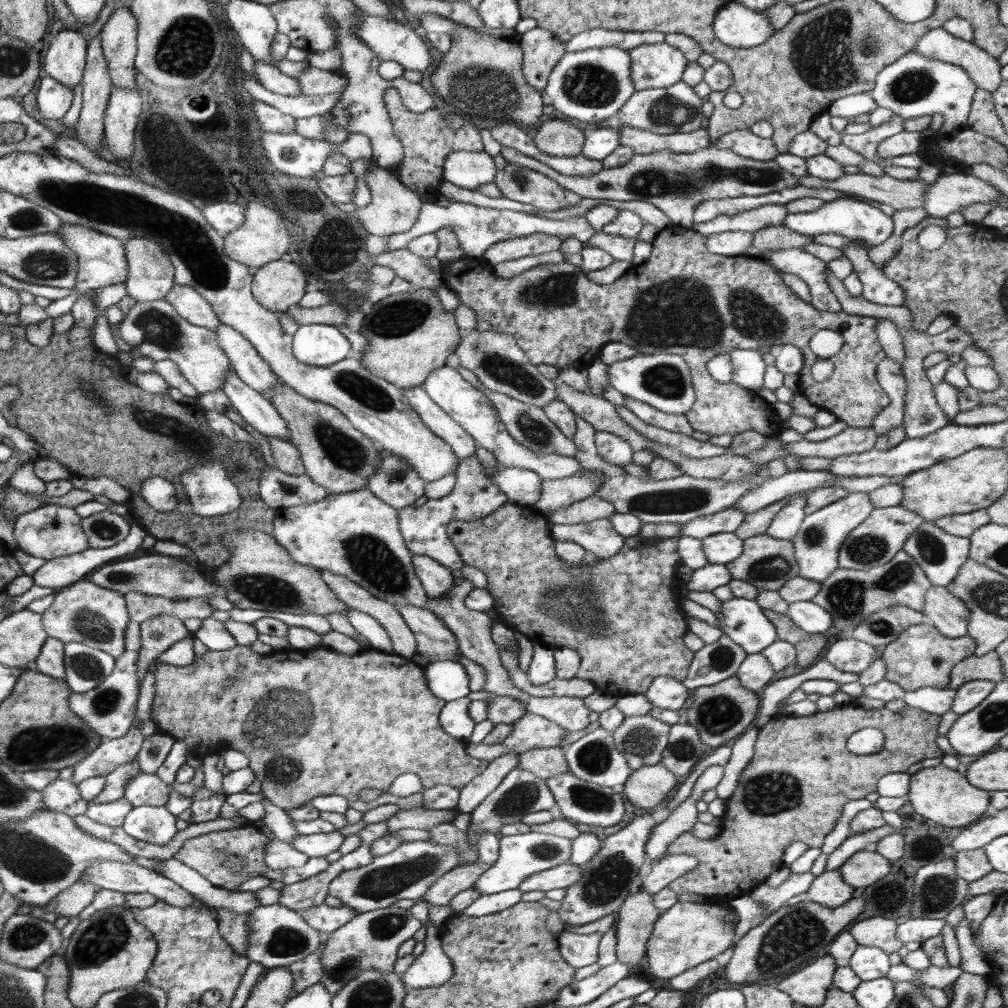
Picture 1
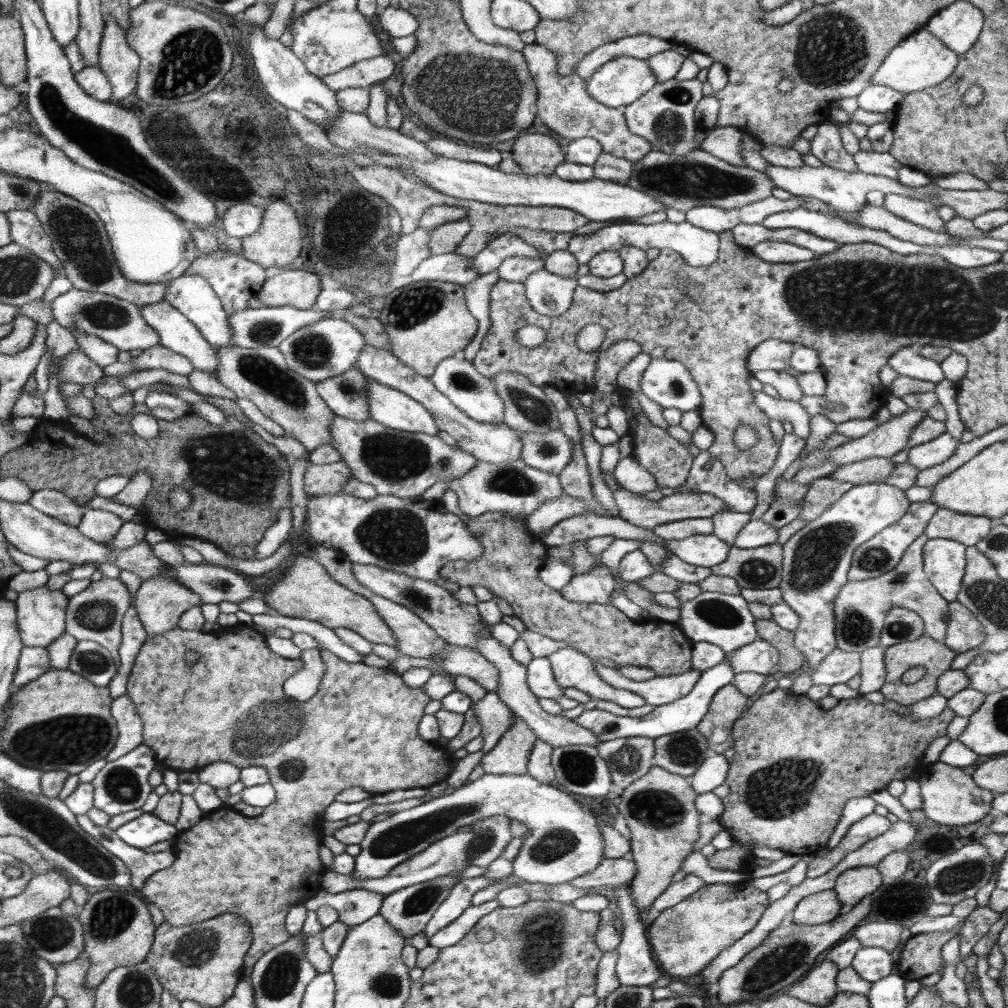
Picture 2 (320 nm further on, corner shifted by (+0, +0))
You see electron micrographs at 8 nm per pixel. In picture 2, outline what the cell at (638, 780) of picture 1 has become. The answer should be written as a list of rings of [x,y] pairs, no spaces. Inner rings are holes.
[[[652,765],[642,778],[627,786],[618,797],[620,802],[616,806],[631,832],[629,842],[637,871],[628,888],[638,916],[653,908],[654,900],[668,889],[674,874],[681,869],[684,859],[699,839],[702,819],[695,807],[697,795],[686,777]]]

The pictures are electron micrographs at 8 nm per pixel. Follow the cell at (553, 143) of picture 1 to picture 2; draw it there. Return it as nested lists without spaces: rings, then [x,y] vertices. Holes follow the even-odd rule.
[[[528,133],[515,140],[510,151],[520,171],[530,176],[556,174],[565,154],[556,139],[540,133]]]

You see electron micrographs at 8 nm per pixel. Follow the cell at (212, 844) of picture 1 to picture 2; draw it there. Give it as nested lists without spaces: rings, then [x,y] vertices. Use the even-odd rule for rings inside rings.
[[[238,624],[233,627],[207,628],[202,631],[174,627],[164,631],[162,634],[147,637],[146,642],[138,651],[128,680],[127,694],[134,703],[136,712],[143,722],[143,743],[154,750],[155,759],[160,767],[165,766],[179,772],[200,771],[209,764],[218,761],[229,762],[241,769],[247,766],[263,766],[268,771],[270,784],[275,788],[275,801],[266,806],[258,816],[247,817],[237,813],[230,806],[220,806],[209,814],[202,816],[200,822],[196,825],[179,832],[172,838],[175,861],[168,868],[152,874],[141,890],[141,897],[147,901],[154,902],[154,905],[162,911],[165,922],[170,923],[172,926],[189,926],[196,922],[205,922],[224,913],[236,914],[236,916],[246,919],[246,924],[250,926],[253,938],[252,945],[248,953],[246,953],[246,957],[244,957],[243,964],[245,968],[252,968],[266,952],[270,952],[272,948],[276,948],[276,946],[280,946],[280,944],[284,944],[286,940],[289,940],[291,934],[286,931],[286,911],[290,910],[290,907],[294,905],[306,904],[308,900],[314,898],[322,891],[322,876],[326,868],[323,866],[319,855],[321,845],[319,832],[322,831],[320,820],[323,819],[323,812],[328,808],[328,805],[335,800],[335,796],[342,792],[342,786],[334,786],[334,784],[346,782],[346,786],[343,786],[346,789],[359,786],[371,794],[386,794],[391,790],[430,787],[446,779],[452,768],[454,768],[454,764],[456,764],[456,757],[454,757],[452,751],[447,750],[446,747],[440,746],[434,741],[426,741],[420,738],[418,734],[418,723],[425,715],[424,709],[426,705],[431,701],[431,698],[423,691],[422,687],[410,688],[406,686],[401,676],[395,674],[389,668],[368,666],[361,662],[346,662],[326,649],[321,651],[321,657],[323,658],[326,672],[324,677],[322,677],[322,683],[318,687],[317,694],[306,702],[300,702],[290,696],[286,696],[283,687],[286,680],[294,676],[296,671],[301,670],[303,662],[299,658],[290,660],[276,654],[276,652],[272,652],[268,646],[267,637],[258,632],[254,625]],[[187,650],[195,650],[197,652],[197,661],[193,665],[187,666]]]

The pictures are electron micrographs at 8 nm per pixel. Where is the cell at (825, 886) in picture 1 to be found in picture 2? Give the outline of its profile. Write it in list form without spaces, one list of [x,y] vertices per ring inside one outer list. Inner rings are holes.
[[[826,890],[806,897],[791,913],[795,924],[818,925],[837,918],[844,909],[834,890]]]

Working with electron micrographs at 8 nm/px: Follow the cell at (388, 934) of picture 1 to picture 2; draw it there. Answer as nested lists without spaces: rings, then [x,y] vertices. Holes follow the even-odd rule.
[[[462,870],[462,872],[454,871],[446,876],[434,878],[434,880],[428,882],[408,886],[407,888],[398,890],[384,897],[378,914],[380,914],[394,930],[398,930],[398,932],[402,933],[405,941],[408,941],[415,934],[425,930],[426,925],[433,918],[438,907],[442,905],[442,901],[450,895],[452,887],[458,883],[459,873],[464,873],[464,870]]]

